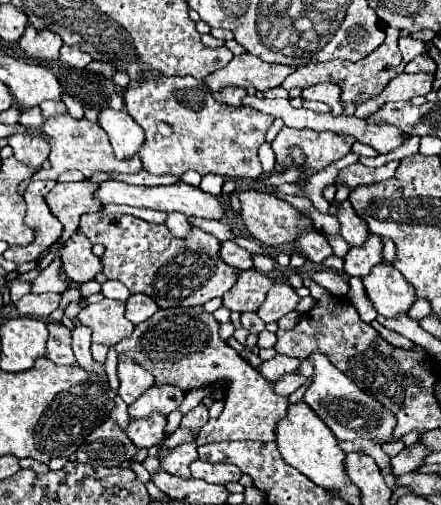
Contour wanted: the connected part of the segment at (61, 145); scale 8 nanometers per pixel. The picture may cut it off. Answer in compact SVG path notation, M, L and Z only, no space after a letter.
M63 114L63 116L55 116L51 120L47 120L43 124L43 130L45 134L51 138L49 140L49 146L51 146L51 154L49 154L49 162L51 162L51 168L48 170L40 169L37 174L29 180L25 180L19 188L19 192L23 194L27 184L33 180L53 180L56 181L60 174L65 170L81 170L87 178L97 172L97 170L103 170L103 172L127 172L127 174L135 174L139 172L143 166L141 166L141 160L139 156L133 156L131 160L115 160L113 156L113 148L109 144L109 136L105 136L105 130L99 128L97 124L91 124L89 120L75 120L71 118L69 114Z

